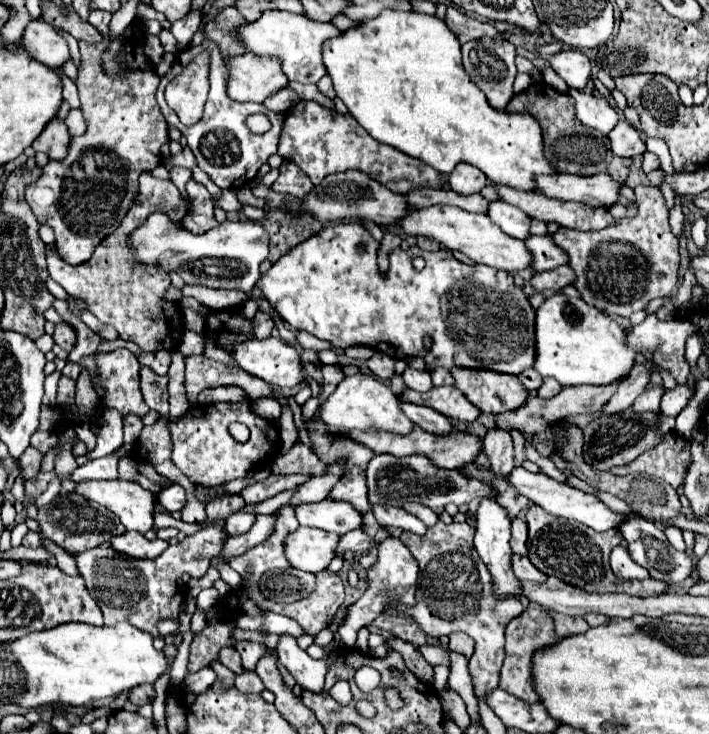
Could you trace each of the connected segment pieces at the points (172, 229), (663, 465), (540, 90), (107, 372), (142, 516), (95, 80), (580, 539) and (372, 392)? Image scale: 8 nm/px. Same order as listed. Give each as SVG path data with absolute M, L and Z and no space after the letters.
M154 212L146 222L130 236L134 256L144 264L158 264L166 272L174 270L186 284L200 284L208 288L238 288L250 292L260 278L260 264L268 258L270 234L260 222L238 220L218 224L206 234L190 234L186 228L178 228L166 214Z
M676 432L664 436L662 444L646 454L640 454L632 464L610 470L614 476L626 476L634 472L656 476L677 489L685 481L686 472L692 462L690 442Z
M530 84L528 90L514 94L514 98L508 102L506 112L528 112L532 114L540 126L544 136L544 152L546 158L554 164L558 172L566 174L578 174L578 176L594 176L600 172L612 174L614 180L624 182L630 172L630 158L618 158L610 150L610 140L606 134L598 134L596 130L590 130L586 126L578 126L576 114L574 114L574 98L568 94L560 94L548 84Z
M120 348L116 352L95 354L100 376L98 382L106 386L106 396L102 398L102 404L116 408L122 416L126 414L138 414L144 416L150 408L142 402L140 392L140 364L136 356Z
M130 480L80 482L76 492L114 512L126 530L148 532L154 528L156 496Z
M90 12L88 22L102 34L102 42L78 42L82 64L76 84L88 130L84 136L72 138L68 156L62 162L50 160L40 178L26 186L26 202L38 222L54 230L56 252L66 264L88 262L94 248L120 226L138 196L138 176L160 164L160 146L170 142L166 120L154 96L160 76L144 54L146 34L138 22L132 22L120 36L124 44L118 62L122 74L108 76L104 72L102 54L110 46L110 18L110 12Z
M530 504L526 512L528 522L528 558L530 562L542 570L546 576L562 578L564 582L578 586L586 592L624 592L630 596L644 596L638 592L644 592L646 586L634 586L630 580L620 580L614 576L610 568L610 550L622 542L620 530L606 530L606 532L594 532L586 526L576 526L574 522L566 522L564 518L546 514L540 506Z
M346 376L336 392L322 404L320 416L330 430L384 430L392 434L410 434L414 424L402 414L394 392L374 376Z

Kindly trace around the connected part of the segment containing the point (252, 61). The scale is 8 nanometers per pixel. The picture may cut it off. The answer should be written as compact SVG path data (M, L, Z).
M242 54L230 58L228 96L236 102L264 102L268 96L288 86L278 58L254 58Z

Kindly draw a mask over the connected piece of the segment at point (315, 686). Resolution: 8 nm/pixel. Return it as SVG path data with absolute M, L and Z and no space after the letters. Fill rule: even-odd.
M282 634L278 648L276 648L280 664L286 666L286 670L294 676L296 684L302 690L310 690L314 694L326 692L324 690L324 676L326 676L326 670L330 668L330 662L336 660L340 644L333 641L324 650L324 658L314 660L302 648L298 648L296 638L290 634Z

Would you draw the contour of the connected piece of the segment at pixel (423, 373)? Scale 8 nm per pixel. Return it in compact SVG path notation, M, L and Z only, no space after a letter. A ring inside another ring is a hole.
M408 366L408 370L402 374L404 382L408 388L416 390L416 392L428 392L434 384L430 378L430 370L414 370Z

